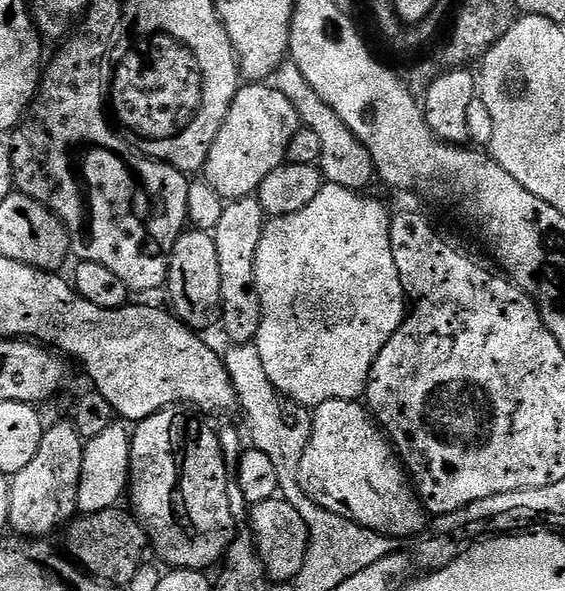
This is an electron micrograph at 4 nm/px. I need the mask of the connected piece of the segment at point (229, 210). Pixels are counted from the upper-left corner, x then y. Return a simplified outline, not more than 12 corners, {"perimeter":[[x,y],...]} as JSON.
{"perimeter":[[258,199],[225,205],[212,231],[220,258],[220,328],[257,341],[262,307]]}

